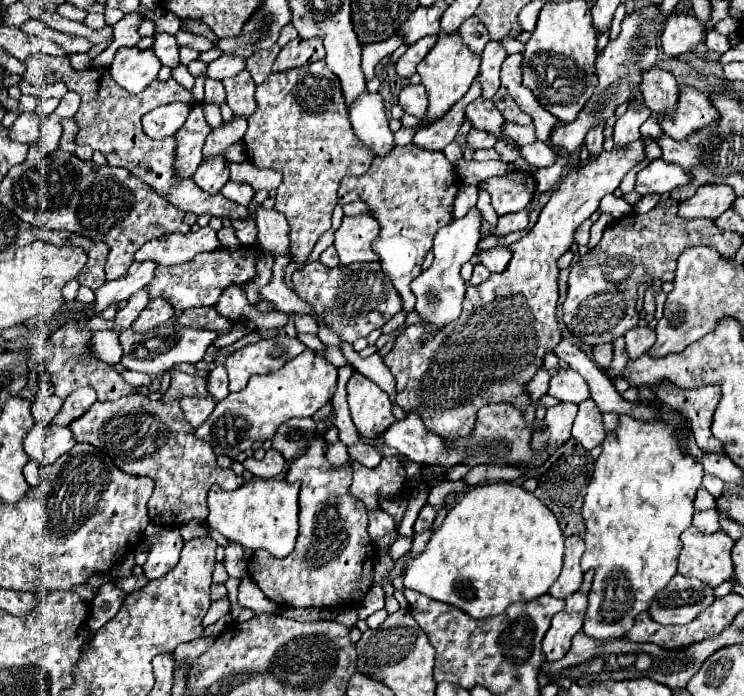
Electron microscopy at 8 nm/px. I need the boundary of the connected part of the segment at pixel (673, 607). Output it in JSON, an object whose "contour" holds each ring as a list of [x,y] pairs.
{"contour":[[[676,574],[670,584],[656,594],[648,614],[658,624],[688,624],[714,600],[712,586],[698,578]]]}

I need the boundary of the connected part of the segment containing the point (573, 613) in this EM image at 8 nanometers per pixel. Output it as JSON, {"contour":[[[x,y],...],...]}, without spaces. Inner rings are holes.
{"contour":[[[588,572],[588,578],[582,584],[582,588],[566,598],[566,608],[552,618],[552,626],[548,628],[542,640],[542,652],[548,662],[560,660],[568,652],[572,636],[582,628],[590,582],[592,582],[592,572]]]}

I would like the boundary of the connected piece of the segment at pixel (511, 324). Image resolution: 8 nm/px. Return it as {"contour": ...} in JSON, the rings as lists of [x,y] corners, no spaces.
{"contour":[[[636,140],[636,142],[628,144],[626,148],[614,148],[614,150],[610,150],[610,152],[602,152],[598,158],[590,158],[588,164],[586,164],[584,168],[572,170],[572,172],[560,182],[560,186],[554,190],[554,194],[552,194],[552,198],[548,200],[548,204],[542,208],[542,212],[540,212],[540,216],[538,216],[538,222],[532,226],[532,230],[530,230],[522,240],[518,240],[516,244],[510,244],[512,258],[510,258],[508,270],[504,270],[504,272],[500,272],[500,274],[490,274],[490,278],[488,278],[486,282],[482,282],[482,284],[478,284],[478,286],[470,286],[470,288],[466,290],[462,314],[460,314],[458,320],[454,320],[454,322],[446,324],[444,328],[440,328],[440,330],[436,330],[436,332],[430,332],[430,334],[426,334],[426,324],[408,326],[408,328],[396,338],[394,348],[384,356],[384,364],[390,368],[390,372],[392,372],[394,378],[396,378],[396,406],[400,406],[404,412],[414,412],[414,414],[418,414],[418,416],[422,418],[422,422],[426,424],[426,428],[430,428],[430,432],[434,432],[434,434],[438,434],[440,438],[444,438],[448,444],[450,444],[450,442],[456,442],[458,438],[464,438],[464,436],[470,436],[470,434],[472,434],[474,424],[476,424],[476,414],[478,414],[478,410],[480,410],[482,406],[486,406],[486,404],[500,404],[500,402],[506,402],[506,404],[512,404],[512,406],[520,408],[520,412],[526,414],[528,406],[532,404],[530,394],[528,394],[528,390],[526,390],[526,388],[528,388],[528,382],[534,378],[536,370],[540,370],[540,368],[544,366],[544,356],[546,356],[548,352],[554,352],[554,350],[556,350],[556,344],[560,344],[560,340],[562,340],[562,334],[560,334],[560,328],[558,328],[558,320],[556,320],[558,272],[560,272],[558,266],[556,266],[556,262],[558,262],[558,258],[574,244],[574,232],[576,232],[576,228],[580,228],[582,222],[588,220],[590,214],[592,214],[594,210],[598,210],[600,200],[602,200],[606,194],[612,194],[612,192],[620,186],[620,182],[622,182],[622,178],[628,174],[628,170],[632,170],[642,158],[644,158],[644,146],[642,146],[642,140]]]}

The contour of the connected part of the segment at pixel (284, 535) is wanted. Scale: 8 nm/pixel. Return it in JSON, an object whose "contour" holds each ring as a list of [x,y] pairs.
{"contour":[[[252,478],[234,492],[212,486],[208,492],[208,526],[228,540],[240,542],[244,548],[264,548],[272,556],[284,558],[292,552],[298,536],[298,490],[300,482],[286,482],[278,478]]]}

